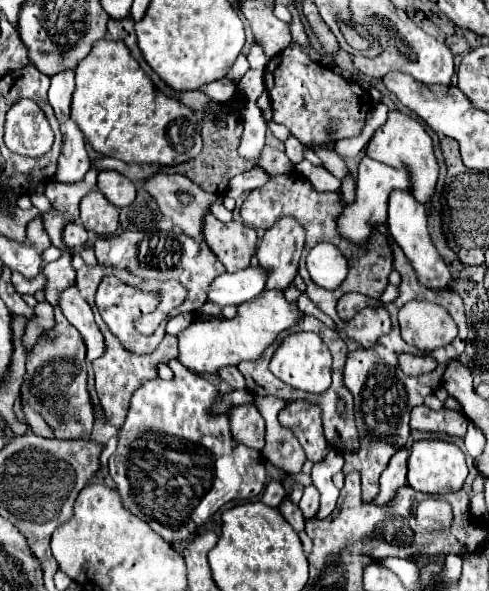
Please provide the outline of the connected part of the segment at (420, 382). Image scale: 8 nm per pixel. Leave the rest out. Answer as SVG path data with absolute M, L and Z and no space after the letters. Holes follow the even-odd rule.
M388 237L388 243L390 243L390 249L392 249L392 255L394 255L394 269L400 273L402 281L398 285L398 299L384 305L390 313L390 319L394 319L394 327L388 335L380 337L374 345L374 349L356 349L356 351L350 351L348 353L348 359L346 359L346 367L344 367L344 383L346 387L350 389L350 393L354 395L354 405L356 405L356 425L358 425L358 431L362 433L362 449L358 453L344 453L344 473L348 471L354 471L358 469L360 475L362 475L362 501L364 503L372 503L380 491L380 475L382 471L386 469L390 457L398 451L398 447L404 447L406 441L408 441L408 435L410 435L410 411L416 407L416 405L422 405L424 403L424 397L432 391L438 389L440 381L442 381L442 375L444 375L444 369L448 365L448 361L452 359L458 359L462 353L464 353L464 347L466 347L466 317L464 317L464 303L460 299L460 295L456 295L454 291L452 293L442 293L442 297L434 297L434 293L426 293L422 289L422 285L418 285L418 281L414 281L414 273L410 273L410 265L406 265L406 257L402 253L402 249L394 243L392 237ZM412 299L422 299L422 301L434 301L438 305L442 305L456 321L458 325L458 337L454 339L454 343L450 343L448 347L442 347L438 351L430 351L430 355L438 361L438 367L432 371L432 373L426 373L422 377L408 377L402 373L402 369L398 367L398 359L396 355L398 353L422 353L426 355L424 351L416 349L416 347L410 347L402 341L400 337L400 329L398 329L398 323L396 323L396 313L398 309L412 301Z

